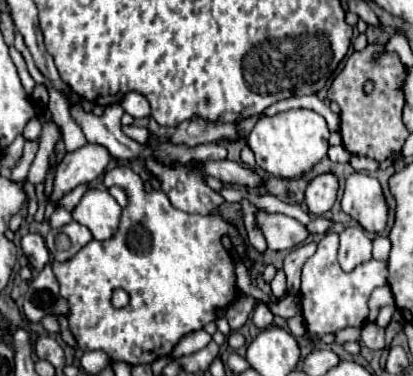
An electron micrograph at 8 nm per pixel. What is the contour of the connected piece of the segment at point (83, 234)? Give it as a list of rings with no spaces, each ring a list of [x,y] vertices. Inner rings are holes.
[[[72,220],[70,224],[66,224],[66,226],[58,228],[58,230],[50,230],[50,234],[46,236],[46,244],[48,244],[48,248],[50,248],[52,256],[54,256],[58,262],[66,262],[68,258],[72,258],[72,256],[74,256],[80,248],[84,248],[90,240],[92,240],[90,230],[88,230],[86,226],[82,226],[82,224],[78,224],[78,222],[74,222],[74,220]],[[58,234],[66,234],[66,236],[70,238],[70,248],[68,248],[68,250],[64,250],[64,252],[58,252],[58,250],[56,250],[56,246],[54,246],[54,238],[56,238]]]

